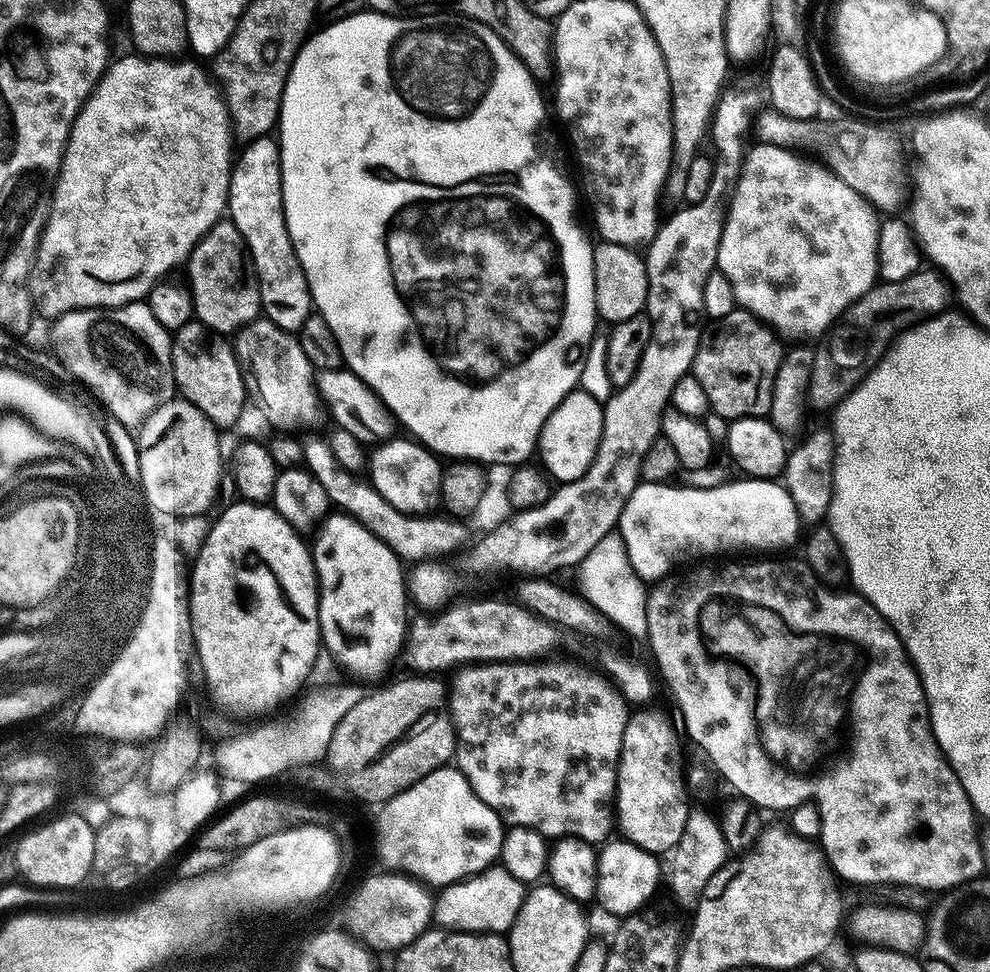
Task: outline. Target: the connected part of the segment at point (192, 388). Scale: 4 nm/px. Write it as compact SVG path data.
M189 320L175 329L172 336L172 369L179 395L198 406L217 429L225 430L239 422L244 412L246 376L233 341L227 335L209 328L201 320Z

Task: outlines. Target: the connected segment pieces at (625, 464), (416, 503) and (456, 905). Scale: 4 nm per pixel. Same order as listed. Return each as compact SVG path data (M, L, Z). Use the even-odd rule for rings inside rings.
M740 88L721 91L716 110L712 113L710 125L710 144L716 147L712 162L712 178L710 190L706 190L706 198L696 204L680 206L668 221L661 223L656 230L656 237L647 245L644 265L648 279L648 307L646 315L652 323L650 342L640 359L634 378L624 388L617 388L612 395L603 401L604 417L602 418L602 438L598 442L598 454L594 454L594 462L582 478L569 484L560 484L548 497L545 504L537 508L525 508L517 511L516 516L504 520L493 532L488 532L464 556L464 572L468 576L477 576L480 580L492 580L509 568L517 572L520 578L551 577L551 572L559 569L577 567L591 552L592 548L612 532L620 522L620 515L634 494L636 485L641 483L640 467L642 458L646 458L646 450L654 446L656 439L662 435L660 423L662 414L672 403L672 391L678 378L689 375L696 351L700 345L700 337L706 327L706 317L702 306L702 290L706 287L706 278L717 271L718 242L724 229L724 213L732 187L740 176L740 168L744 164L746 143L744 134L750 130L750 108L757 107L756 96L752 92L743 92Z
M388 438L372 456L372 476L370 483L373 488L398 510L409 514L432 514L441 507L442 495L440 487L444 482L444 468L435 452L425 448L415 439L400 440ZM437 507L437 508L436 508Z
M493 866L439 889L434 896L432 919L439 927L447 928L449 932L504 934L511 928L514 918L518 918L525 895L526 885L514 878L510 870L503 866Z

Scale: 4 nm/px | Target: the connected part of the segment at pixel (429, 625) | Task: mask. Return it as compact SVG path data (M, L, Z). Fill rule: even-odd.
M476 600L466 604L461 602L449 605L448 608L432 614L420 614L411 621L406 637L406 650L415 668L422 674L436 674L438 670L462 666L466 663L512 662L538 658L547 655L556 644L555 625L539 618L517 601L511 600Z

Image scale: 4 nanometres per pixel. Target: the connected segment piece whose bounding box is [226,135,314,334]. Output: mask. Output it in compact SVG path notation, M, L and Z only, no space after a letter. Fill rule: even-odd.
M271 135L259 136L256 140L247 141L244 153L235 157L232 165L232 177L228 187L227 215L234 226L248 243L248 253L252 256L252 265L256 267L256 279L260 282L260 299L267 309L267 319L273 320L280 328L296 334L301 331L308 316L314 312L310 286L306 282L306 274L298 262L298 254L292 245L292 239L284 217L284 199L282 198L282 174L280 173L280 145Z

